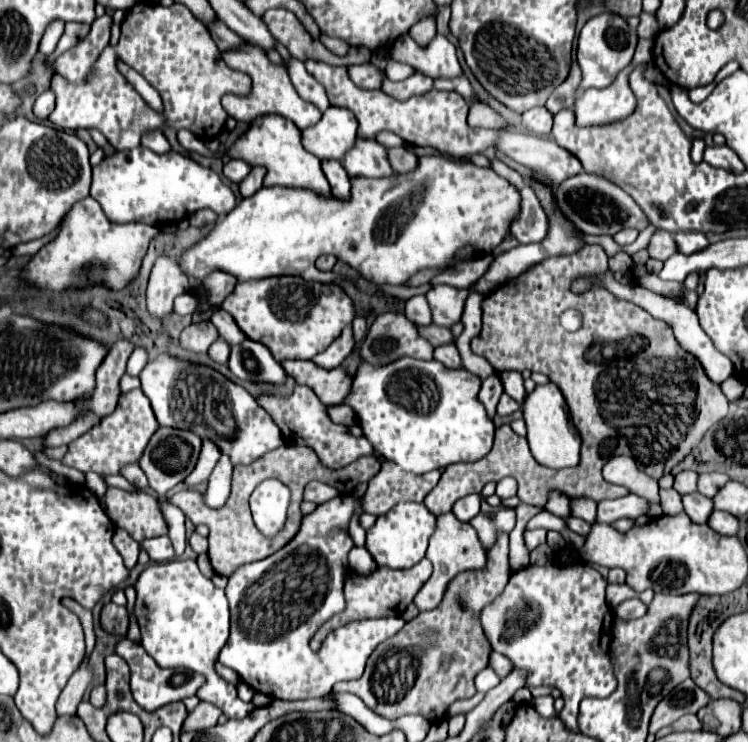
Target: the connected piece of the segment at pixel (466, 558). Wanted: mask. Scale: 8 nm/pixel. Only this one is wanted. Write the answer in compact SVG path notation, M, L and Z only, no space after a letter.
M452 512L450 514L440 514L436 518L436 530L430 536L430 546L426 552L426 558L432 562L434 572L430 576L430 580L422 586L422 590L416 594L414 604L424 612L424 610L432 610L440 604L446 584L462 570L478 570L484 568L486 564L486 552L482 550L482 544L478 542L478 534L474 534L474 528L468 522L460 522Z

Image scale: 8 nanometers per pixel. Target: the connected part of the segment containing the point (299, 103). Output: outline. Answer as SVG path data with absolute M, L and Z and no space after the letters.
M246 42L246 50L230 50L230 54L222 52L222 60L234 68L240 70L244 74L248 74L252 78L252 90L246 96L236 96L236 94L226 94L222 98L222 106L224 110L234 118L234 120L242 120L242 122L252 122L256 116L260 114L280 114L288 120L292 120L298 128L308 128L312 124L316 124L322 116L322 112L312 104L306 102L298 96L296 88L292 86L288 72L284 66L272 64L266 56L266 52L260 50L260 46L250 46Z

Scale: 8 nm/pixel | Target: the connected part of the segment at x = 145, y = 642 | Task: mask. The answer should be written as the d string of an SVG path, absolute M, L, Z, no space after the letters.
M194 560L150 564L138 576L134 590L134 616L142 632L142 646L156 660L156 664L162 668L182 666L204 674L206 686L200 688L198 698L220 706L228 718L244 718L250 714L254 706L242 702L236 696L236 686L222 680L214 672L214 662L228 640L230 628L230 612L224 590L216 588L210 578L198 570Z

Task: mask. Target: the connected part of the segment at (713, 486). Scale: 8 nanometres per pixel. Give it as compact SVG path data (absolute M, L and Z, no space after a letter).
M712 472L712 474L700 474L698 476L698 492L712 498L730 478L726 474L720 472Z

